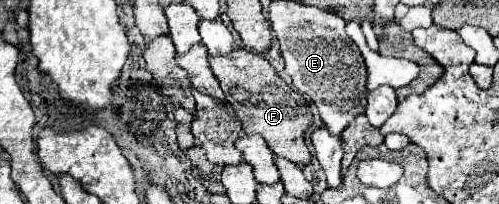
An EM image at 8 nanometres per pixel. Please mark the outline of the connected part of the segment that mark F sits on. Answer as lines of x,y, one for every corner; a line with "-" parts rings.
234,49
228,55
210,55
208,63
224,91
226,101
232,103
238,119
242,121
242,131
246,135
262,135
274,155
286,157
298,165
308,165
312,155
304,141
304,133
312,125
312,113
306,97
294,91
260,53
252,53
248,49

